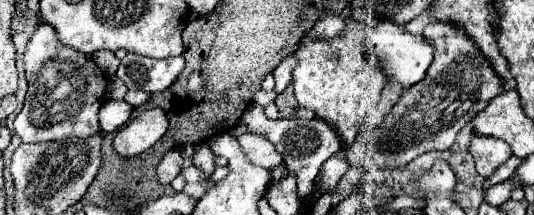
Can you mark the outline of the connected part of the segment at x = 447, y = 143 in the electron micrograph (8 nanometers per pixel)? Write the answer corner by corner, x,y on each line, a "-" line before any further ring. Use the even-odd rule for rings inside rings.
436,22
424,28
424,36
436,46
436,58
428,68
426,78
420,84
406,90
400,102
392,108
392,112
388,112
384,122
374,130
372,142
376,144
376,148
370,148
372,152
370,160
380,168
400,168
410,160
414,160
416,156
420,156
422,152
448,150
454,144
456,134
472,120
472,116
476,116
476,112
480,112
478,106
484,106
484,100
492,100
504,92
504,80
492,70
488,58
480,54
478,44
474,44
474,40
470,40
470,36
460,26
452,22
448,24
-
478,84
482,84
482,104
478,104

